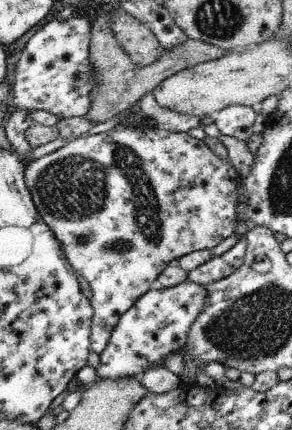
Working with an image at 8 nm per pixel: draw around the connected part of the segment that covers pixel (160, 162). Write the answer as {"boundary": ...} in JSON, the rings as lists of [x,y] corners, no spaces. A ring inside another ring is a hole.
{"boundary":[[[115,125],[103,133],[78,137],[69,141],[55,151],[48,153],[38,159],[25,164],[24,183],[29,191],[33,205],[43,220],[43,223],[53,232],[55,239],[59,242],[62,254],[67,263],[71,265],[72,271],[81,275],[91,291],[92,322],[89,334],[89,351],[100,354],[107,345],[109,336],[119,316],[125,313],[141,295],[149,290],[149,285],[157,279],[159,273],[173,260],[178,260],[183,255],[201,250],[210,250],[225,237],[233,235],[235,227],[235,207],[237,204],[237,189],[239,175],[231,167],[229,160],[217,157],[211,152],[203,140],[191,137],[187,132],[173,133],[167,130],[153,129],[150,126],[142,125],[133,129],[124,128],[122,125]]]}

